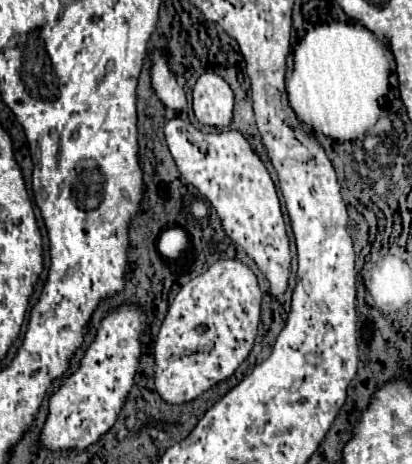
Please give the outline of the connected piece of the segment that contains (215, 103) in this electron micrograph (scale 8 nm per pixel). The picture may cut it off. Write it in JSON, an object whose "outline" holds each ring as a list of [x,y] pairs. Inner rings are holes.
{"outline":[[[202,73],[192,89],[192,109],[200,123],[230,123],[234,95],[228,83],[214,75]]]}

